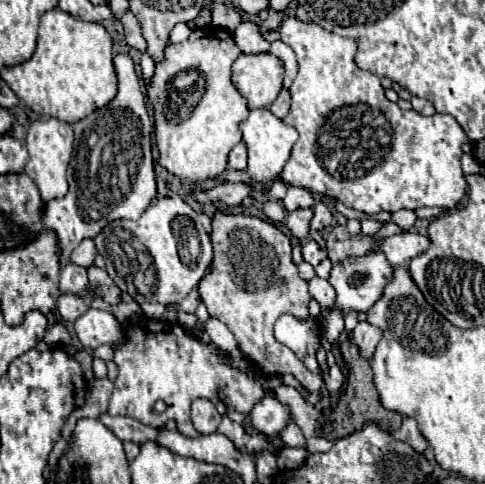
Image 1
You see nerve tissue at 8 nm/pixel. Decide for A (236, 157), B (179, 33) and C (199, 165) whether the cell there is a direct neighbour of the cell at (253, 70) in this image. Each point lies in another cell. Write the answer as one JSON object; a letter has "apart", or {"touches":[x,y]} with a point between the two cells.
{"A":"apart","B":"apart","C":{"touches":[236,85]}}

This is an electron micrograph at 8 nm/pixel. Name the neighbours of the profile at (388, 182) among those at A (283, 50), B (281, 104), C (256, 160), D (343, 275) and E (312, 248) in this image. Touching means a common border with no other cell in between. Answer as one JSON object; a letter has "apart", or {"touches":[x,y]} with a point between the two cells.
{"A":{"touches":[296,60]},"B":{"touches":[290,104]},"C":{"touches":[292,145]},"D":"apart","E":"apart"}

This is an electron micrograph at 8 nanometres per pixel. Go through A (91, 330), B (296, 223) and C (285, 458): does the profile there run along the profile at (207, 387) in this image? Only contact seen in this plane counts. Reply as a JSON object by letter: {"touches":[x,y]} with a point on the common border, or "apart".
{"A":{"touches":[124,335]},"B":"apart","C":"apart"}

